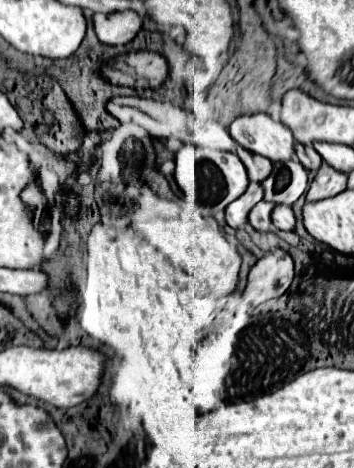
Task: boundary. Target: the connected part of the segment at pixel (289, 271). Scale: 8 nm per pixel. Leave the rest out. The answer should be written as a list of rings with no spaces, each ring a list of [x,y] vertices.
[[[272,249],[264,253],[250,269],[242,297],[248,303],[248,307],[258,307],[266,299],[284,295],[292,279],[294,279],[292,257],[282,249]]]

